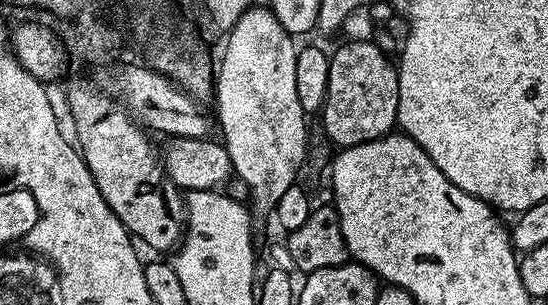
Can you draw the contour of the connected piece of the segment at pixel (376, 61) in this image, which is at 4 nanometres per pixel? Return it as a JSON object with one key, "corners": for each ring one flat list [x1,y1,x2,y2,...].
{"corners":[[372,41,345,43,337,52,334,50,330,54,327,97,319,112,319,120,334,148,344,149,382,139,397,127,398,68,391,60]]}

